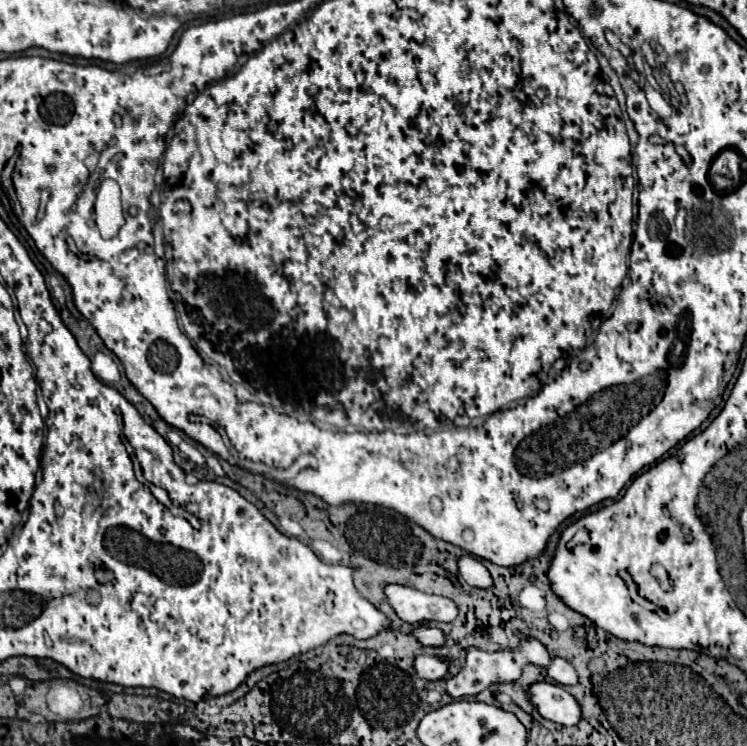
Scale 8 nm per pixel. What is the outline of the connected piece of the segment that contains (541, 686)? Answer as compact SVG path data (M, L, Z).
M534 682L528 686L530 702L538 710L538 714L546 720L558 722L562 726L578 724L580 706L578 702L558 684L550 682Z

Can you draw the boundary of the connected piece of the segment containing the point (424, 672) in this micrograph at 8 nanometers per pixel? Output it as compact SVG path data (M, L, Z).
M422 654L416 658L416 674L428 680L428 682L436 682L436 680L442 680L448 672L448 664L442 662L438 656L428 656L428 654Z

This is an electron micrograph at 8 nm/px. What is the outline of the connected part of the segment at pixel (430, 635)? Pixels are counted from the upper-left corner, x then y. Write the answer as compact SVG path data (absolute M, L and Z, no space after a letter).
M422 624L416 630L416 636L418 636L420 644L424 644L424 646L442 646L444 644L444 634L438 628L428 628Z

